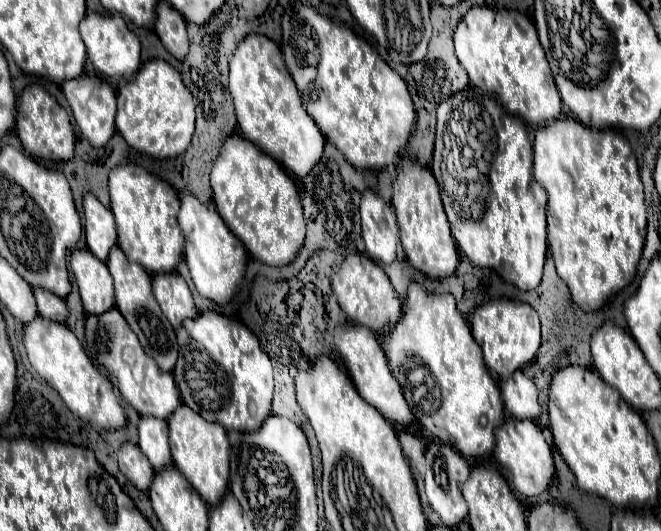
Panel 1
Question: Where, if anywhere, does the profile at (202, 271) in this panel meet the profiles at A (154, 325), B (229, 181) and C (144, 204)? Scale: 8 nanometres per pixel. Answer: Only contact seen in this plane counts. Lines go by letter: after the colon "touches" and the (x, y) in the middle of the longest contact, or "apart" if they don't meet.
A: apart
B: touches (231, 231)
C: touches (180, 226)

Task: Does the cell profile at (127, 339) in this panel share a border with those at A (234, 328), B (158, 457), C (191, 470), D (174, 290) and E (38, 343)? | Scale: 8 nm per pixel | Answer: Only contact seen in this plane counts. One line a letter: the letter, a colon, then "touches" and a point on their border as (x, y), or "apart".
A: touches (177, 387)
B: touches (154, 416)
C: touches (174, 411)
D: apart
E: touches (99, 367)

